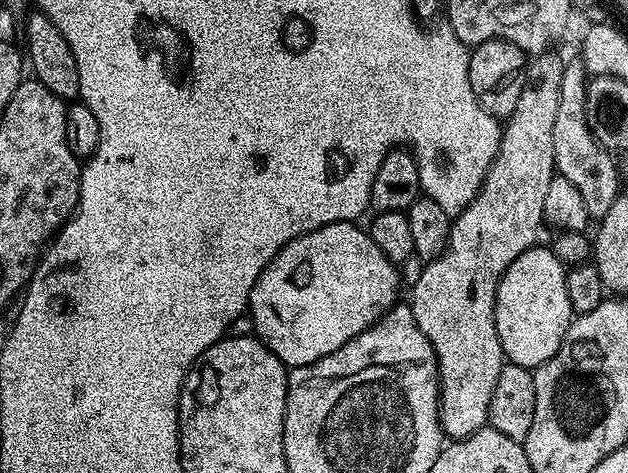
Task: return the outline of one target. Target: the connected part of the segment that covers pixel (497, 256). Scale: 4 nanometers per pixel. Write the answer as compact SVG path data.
M555 51L540 53L528 64L525 87L521 87L517 107L505 118L499 150L483 180L483 186L462 211L454 214L443 254L426 262L421 279L409 289L409 304L417 327L421 327L425 339L429 339L439 361L439 424L451 439L473 435L488 424L493 387L497 387L497 375L501 375L505 364L501 339L495 326L495 296L509 263L538 242L535 240L539 237L539 228L545 225L545 194L549 191L549 183L557 176L553 126L557 119L557 106L561 103L564 64L564 58L559 58Z

